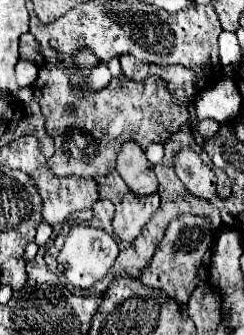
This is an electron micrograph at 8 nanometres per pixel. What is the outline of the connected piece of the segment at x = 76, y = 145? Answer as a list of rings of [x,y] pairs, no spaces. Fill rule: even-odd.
[[[40,73],[38,79],[32,85],[34,95],[38,97],[42,115],[46,117],[48,135],[54,139],[56,153],[48,159],[48,167],[56,177],[98,177],[108,175],[116,167],[116,157],[120,153],[120,147],[128,141],[138,143],[142,149],[148,147],[152,141],[164,143],[172,133],[176,133],[186,121],[188,121],[188,109],[184,105],[178,105],[172,95],[166,89],[166,83],[162,77],[146,77],[146,81],[134,81],[134,79],[112,79],[108,87],[94,93],[90,99],[78,99],[68,85],[68,79],[58,79],[58,73]],[[66,107],[74,107],[74,115],[66,113]]]

